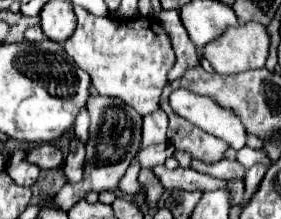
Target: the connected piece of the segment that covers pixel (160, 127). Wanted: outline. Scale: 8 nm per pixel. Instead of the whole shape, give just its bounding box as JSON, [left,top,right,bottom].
[141,110,167,146]

